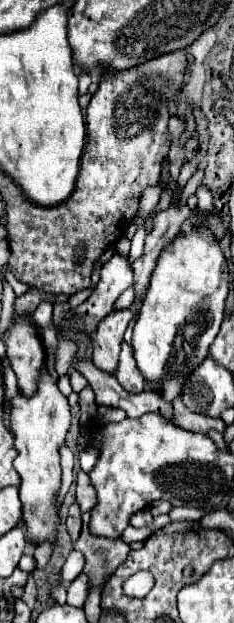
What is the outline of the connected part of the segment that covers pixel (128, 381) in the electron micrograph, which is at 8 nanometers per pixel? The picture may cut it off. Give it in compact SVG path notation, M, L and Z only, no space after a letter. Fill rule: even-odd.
M124 343L122 345L122 353L120 353L120 365L118 371L114 375L118 379L118 383L128 391L128 393L142 393L144 391L144 377L142 373L138 373L132 349Z

